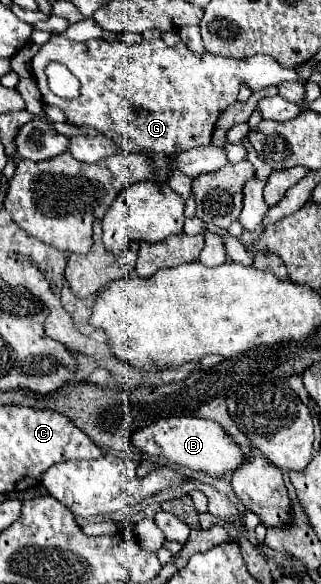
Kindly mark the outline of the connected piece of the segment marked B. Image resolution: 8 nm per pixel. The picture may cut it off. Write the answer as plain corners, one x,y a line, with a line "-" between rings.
171,416
171,418
163,418
163,420
157,420
155,424
151,426
145,426
141,430
137,430
133,434
133,442
135,446
145,452
145,454
151,454
151,456
165,456
169,458
171,462
179,464
179,466
187,466
195,472
203,472
207,476
213,476
213,478
223,478
225,474
233,474
247,458
247,454
241,450
241,446
221,428
221,424
213,422
213,420
203,420
203,418
195,418
195,416

